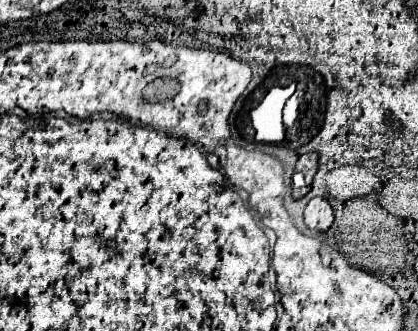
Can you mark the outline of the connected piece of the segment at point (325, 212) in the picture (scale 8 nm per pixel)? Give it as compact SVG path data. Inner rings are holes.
M313 197L305 207L305 225L313 231L327 231L333 223L333 209L323 197Z

